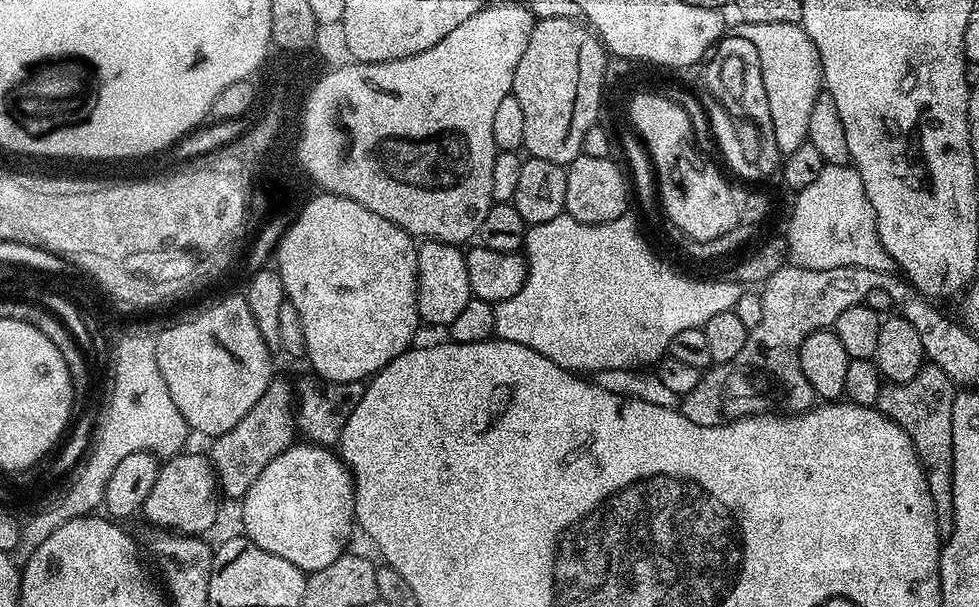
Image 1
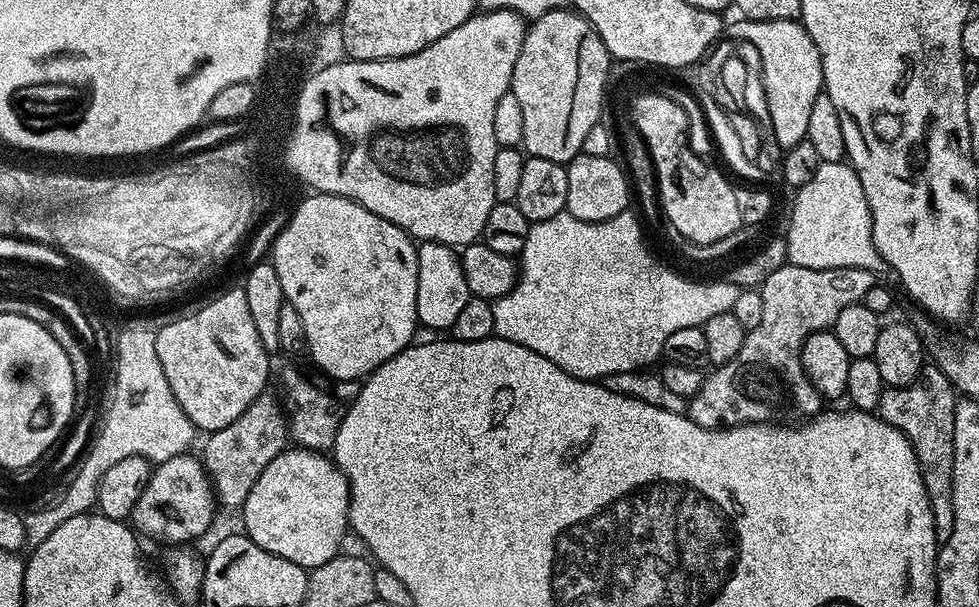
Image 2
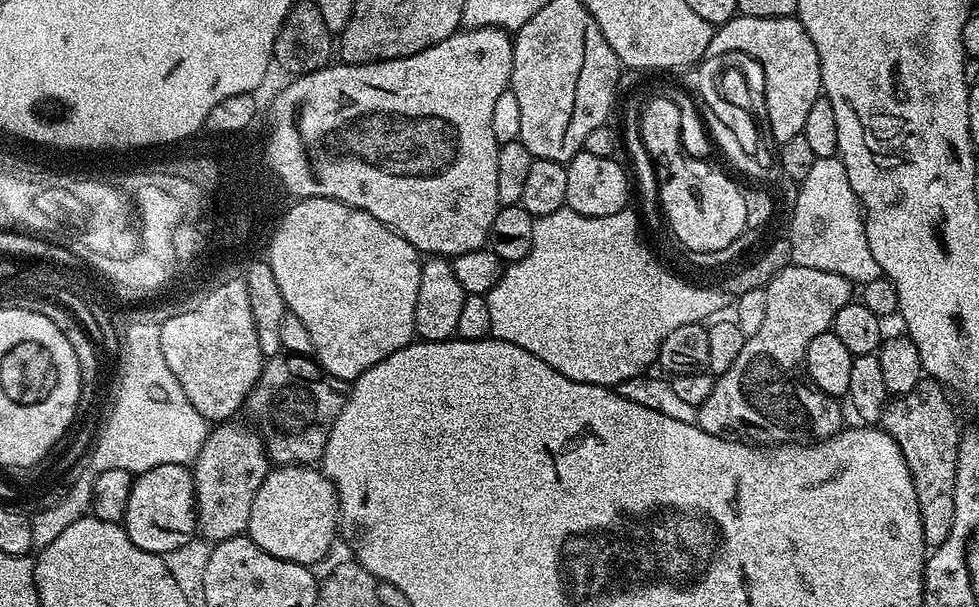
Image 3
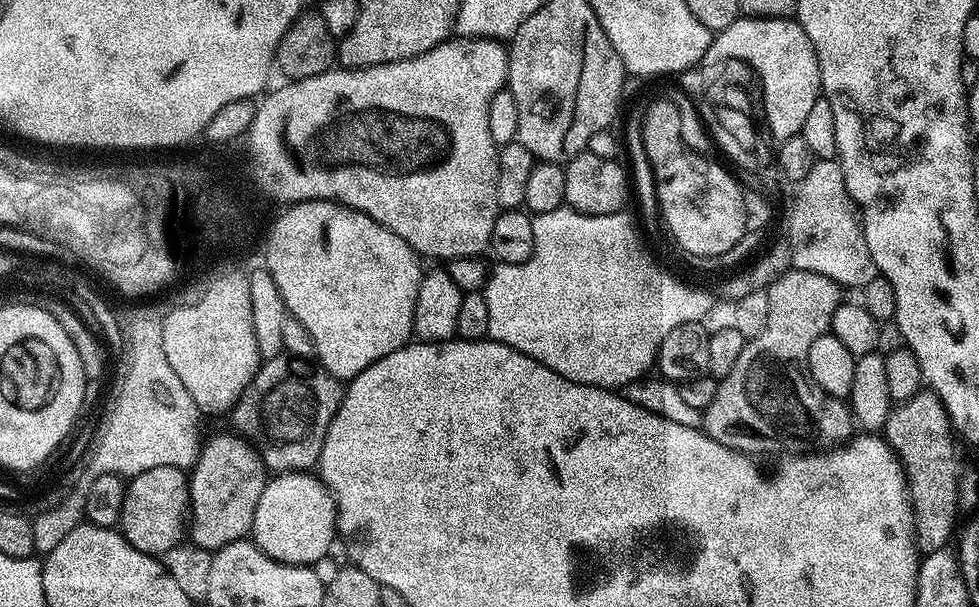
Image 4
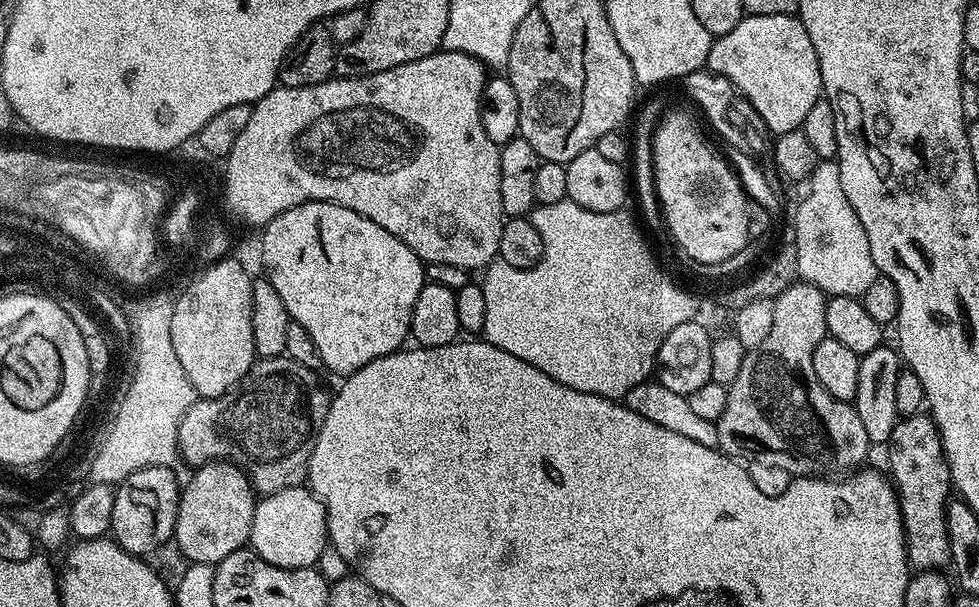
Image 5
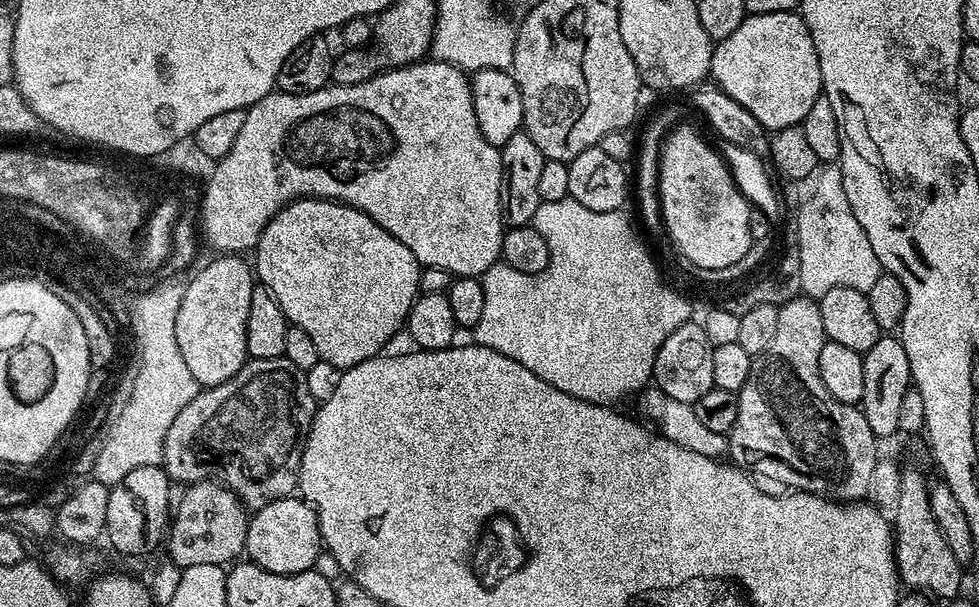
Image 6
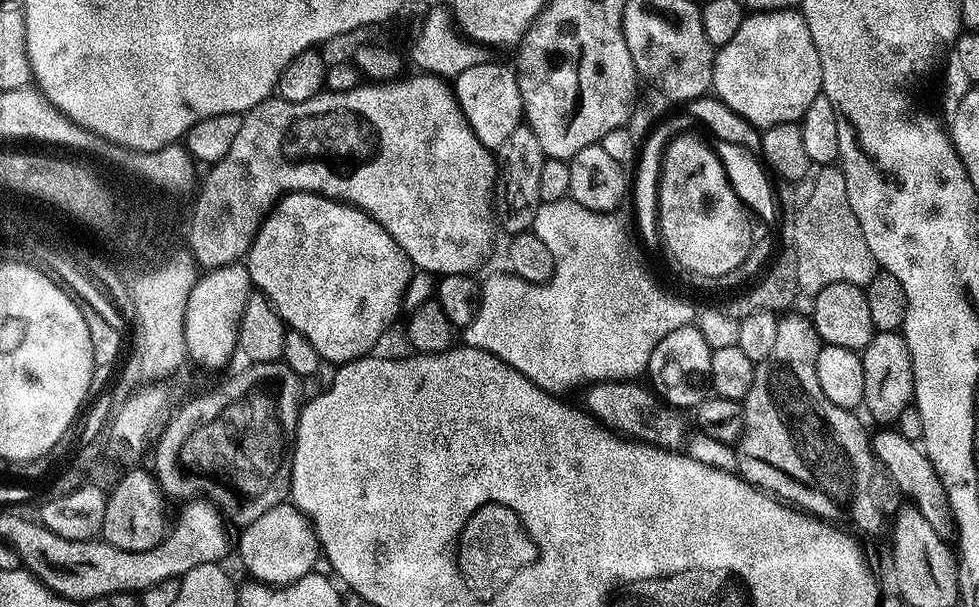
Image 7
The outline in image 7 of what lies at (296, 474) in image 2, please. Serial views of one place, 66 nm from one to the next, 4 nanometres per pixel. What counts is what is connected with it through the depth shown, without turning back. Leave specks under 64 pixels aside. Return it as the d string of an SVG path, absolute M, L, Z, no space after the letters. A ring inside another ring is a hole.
M285 502L266 510L266 514L262 514L262 518L250 522L241 532L244 533L240 536L240 560L244 563L245 570L252 575L249 577L261 584L273 586L292 584L306 573L313 571L317 567L316 559L319 561L322 556L320 542L316 538L316 531L312 529L312 523L291 502Z

